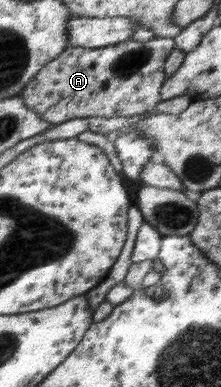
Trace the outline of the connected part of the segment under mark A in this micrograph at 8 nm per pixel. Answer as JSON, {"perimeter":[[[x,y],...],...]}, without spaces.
{"perimeter":[[[139,27],[131,37],[106,47],[70,47],[61,55],[52,59],[36,74],[26,89],[20,94],[23,102],[32,111],[38,112],[44,120],[59,124],[72,118],[103,117],[132,117],[146,111],[153,111],[157,103],[161,102],[159,93],[165,80],[164,67],[166,59],[174,50],[173,38],[157,37],[152,29]]]}

